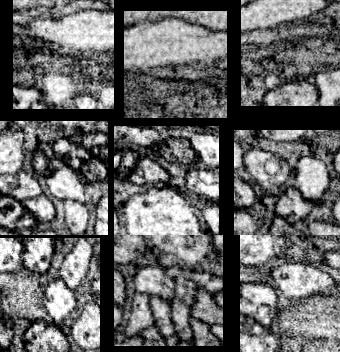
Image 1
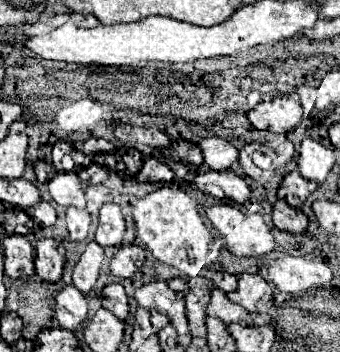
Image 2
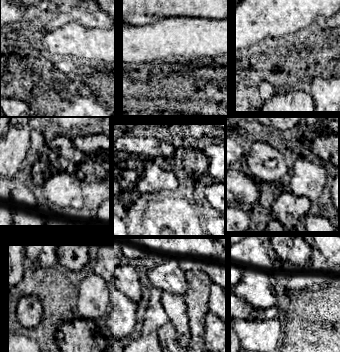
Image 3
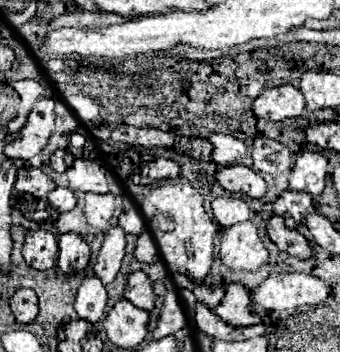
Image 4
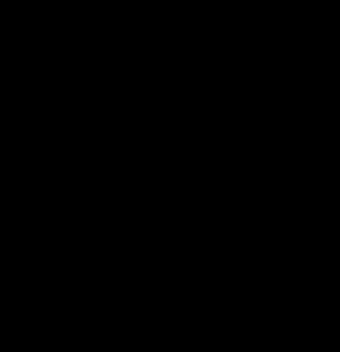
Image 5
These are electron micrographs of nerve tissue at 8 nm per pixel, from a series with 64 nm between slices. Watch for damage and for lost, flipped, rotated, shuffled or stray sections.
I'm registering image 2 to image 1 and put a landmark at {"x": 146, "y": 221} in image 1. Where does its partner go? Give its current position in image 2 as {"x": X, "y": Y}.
{"x": 148, "y": 221}

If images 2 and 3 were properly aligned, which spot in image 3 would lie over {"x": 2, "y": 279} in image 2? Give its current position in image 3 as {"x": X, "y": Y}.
{"x": 20, "y": 265}

